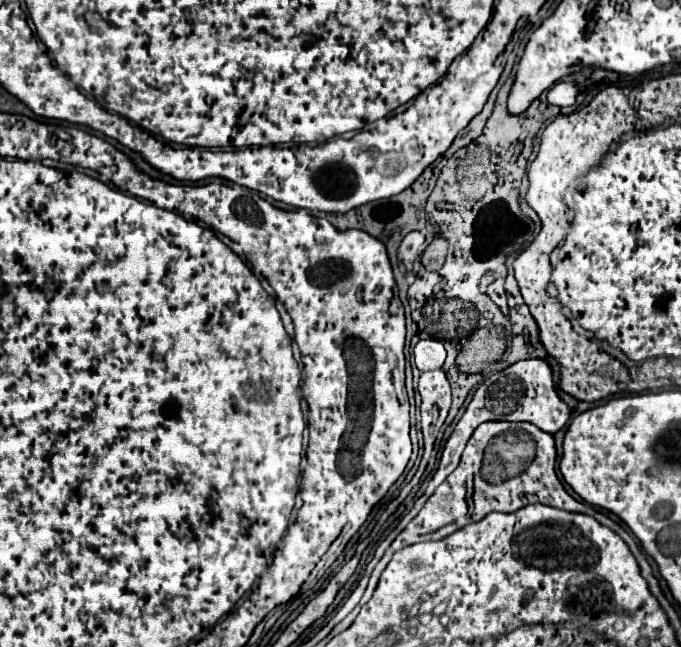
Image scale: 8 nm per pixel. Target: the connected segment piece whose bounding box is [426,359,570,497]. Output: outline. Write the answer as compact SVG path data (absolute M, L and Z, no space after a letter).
M526 359L526 361L518 361L514 365L510 365L504 371L498 371L494 375L490 375L474 393L470 405L466 407L462 419L458 421L458 425L454 427L450 439L444 445L442 451L442 459L438 465L438 471L434 473L430 487L426 491L426 497L458 467L460 455L470 439L470 435L474 433L474 429L484 423L484 421L528 421L532 425L536 425L542 431L548 433L556 433L560 431L566 421L570 419L570 409L568 405L558 397L558 389L552 377L552 369L546 361L542 359Z

